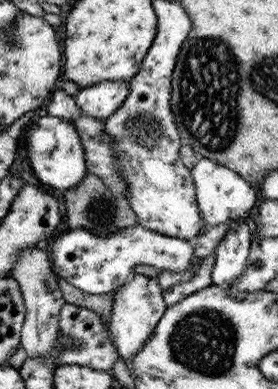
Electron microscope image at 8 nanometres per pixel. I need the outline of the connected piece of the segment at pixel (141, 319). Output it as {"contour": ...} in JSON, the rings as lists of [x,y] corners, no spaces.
{"contour":[[[134,271],[130,278],[112,294],[114,299],[109,332],[119,356],[126,361],[134,358],[149,342],[149,338],[158,327],[167,306],[163,292],[160,292],[160,286],[154,280],[146,282],[146,275],[137,271]]]}

